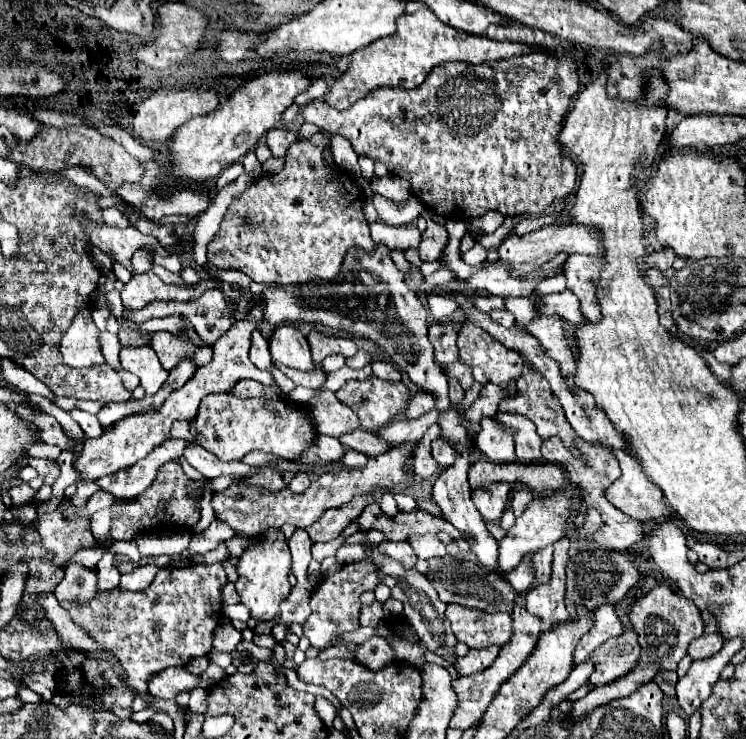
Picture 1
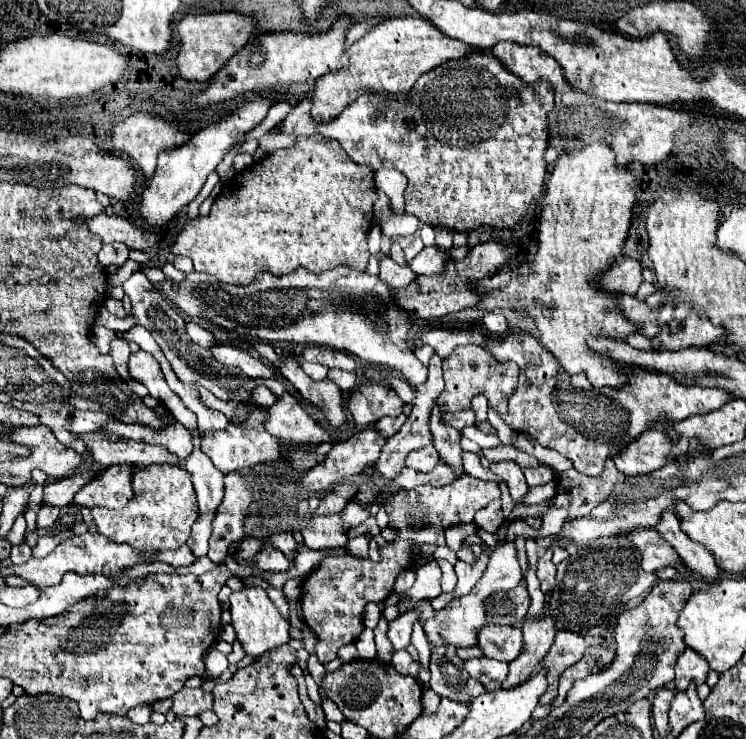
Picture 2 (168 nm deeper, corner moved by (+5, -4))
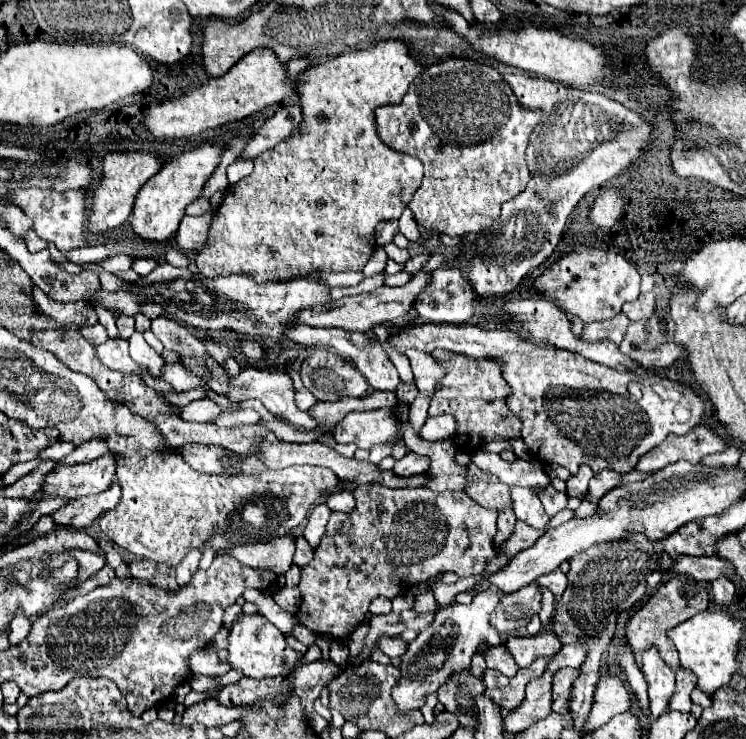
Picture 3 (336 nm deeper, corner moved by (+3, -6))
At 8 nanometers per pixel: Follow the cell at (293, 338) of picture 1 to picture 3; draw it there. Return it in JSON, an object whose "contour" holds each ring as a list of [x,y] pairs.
{"contour":[[[389,408],[369,412],[349,412],[333,428],[337,442],[353,442],[359,448],[373,448],[383,442],[395,442],[397,420],[389,420]]]}

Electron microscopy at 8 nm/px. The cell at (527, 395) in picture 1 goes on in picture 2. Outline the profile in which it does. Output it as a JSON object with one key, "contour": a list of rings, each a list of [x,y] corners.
{"contour":[[[507,334],[507,336],[485,336],[487,344],[483,346],[497,362],[513,360],[519,366],[519,382],[515,388],[515,394],[509,398],[509,410],[501,418],[517,432],[531,434],[543,448],[551,448],[559,452],[561,456],[573,460],[575,470],[587,476],[599,476],[603,472],[605,460],[613,458],[627,446],[627,442],[633,442],[643,430],[653,428],[659,422],[681,422],[695,414],[707,414],[711,410],[717,410],[725,402],[729,402],[729,394],[725,390],[717,388],[705,388],[705,386],[681,386],[667,374],[653,374],[651,370],[643,368],[621,368],[623,374],[627,374],[627,386],[615,388],[595,388],[591,382],[587,382],[585,374],[567,374],[563,366],[559,366],[559,360],[553,358],[553,354],[531,334]]]}

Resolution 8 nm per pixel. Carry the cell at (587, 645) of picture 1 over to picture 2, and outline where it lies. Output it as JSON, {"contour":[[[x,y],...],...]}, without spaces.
{"contour":[[[567,630],[557,632],[555,644],[547,652],[547,658],[543,658],[543,662],[539,662],[539,668],[547,672],[547,682],[549,682],[549,688],[541,696],[539,704],[545,704],[545,706],[553,704],[553,700],[557,698],[557,682],[559,682],[559,676],[563,674],[563,670],[569,668],[571,664],[579,662],[583,652],[595,644],[603,644],[603,638],[581,636],[581,634],[567,632]]]}

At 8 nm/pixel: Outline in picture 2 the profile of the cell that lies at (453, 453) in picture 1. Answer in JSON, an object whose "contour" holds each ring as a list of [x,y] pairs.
{"contour":[[[425,446],[425,448],[419,448],[419,450],[413,450],[409,456],[407,456],[407,462],[405,462],[409,468],[417,470],[417,472],[431,472],[437,464],[437,452],[433,446]]]}

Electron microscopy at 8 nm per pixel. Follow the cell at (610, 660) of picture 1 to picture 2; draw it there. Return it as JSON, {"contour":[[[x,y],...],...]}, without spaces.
{"contour":[[[593,646],[589,648],[581,662],[575,664],[575,666],[569,666],[563,674],[561,674],[561,680],[559,680],[559,696],[555,698],[553,706],[561,706],[565,702],[565,694],[569,692],[569,688],[573,686],[575,680],[581,680],[585,676],[589,676],[591,672],[599,672],[601,668],[605,668],[607,664],[611,664],[615,658],[615,652],[605,648],[605,646]]]}

